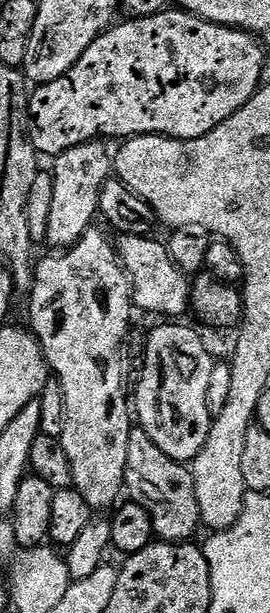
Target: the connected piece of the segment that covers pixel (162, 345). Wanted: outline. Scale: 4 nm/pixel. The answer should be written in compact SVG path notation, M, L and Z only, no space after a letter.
M159 326L147 338L147 355L143 358L143 371L139 374L139 387L133 390L133 406L137 411L138 425L153 440L153 444L157 444L157 448L161 448L161 452L165 452L165 456L172 458L174 462L180 464L190 464L201 452L201 448L205 448L205 440L209 436L209 428L211 427L213 416L209 412L209 376L213 376L213 368L215 362L211 354L207 351L207 346L203 343L203 338L195 330L190 330L187 326Z

